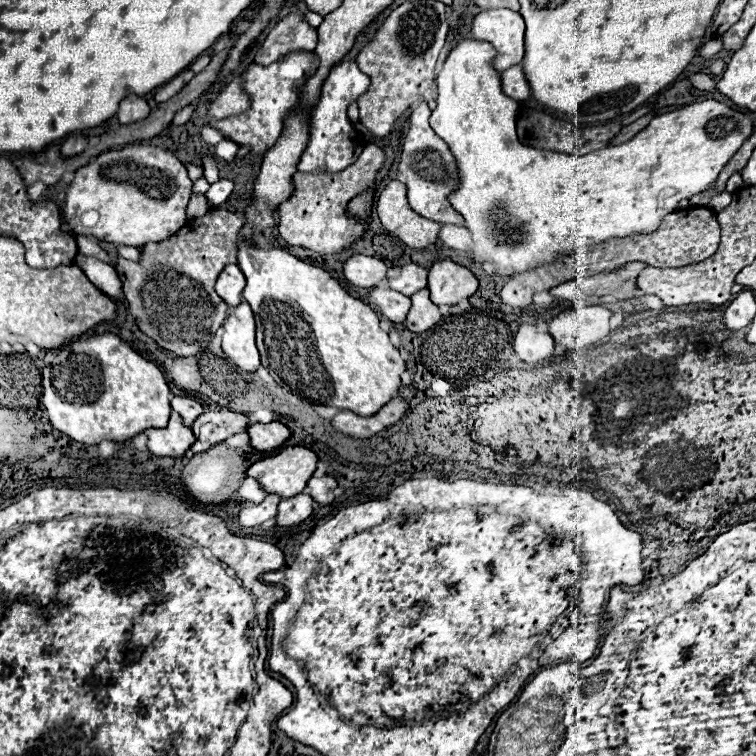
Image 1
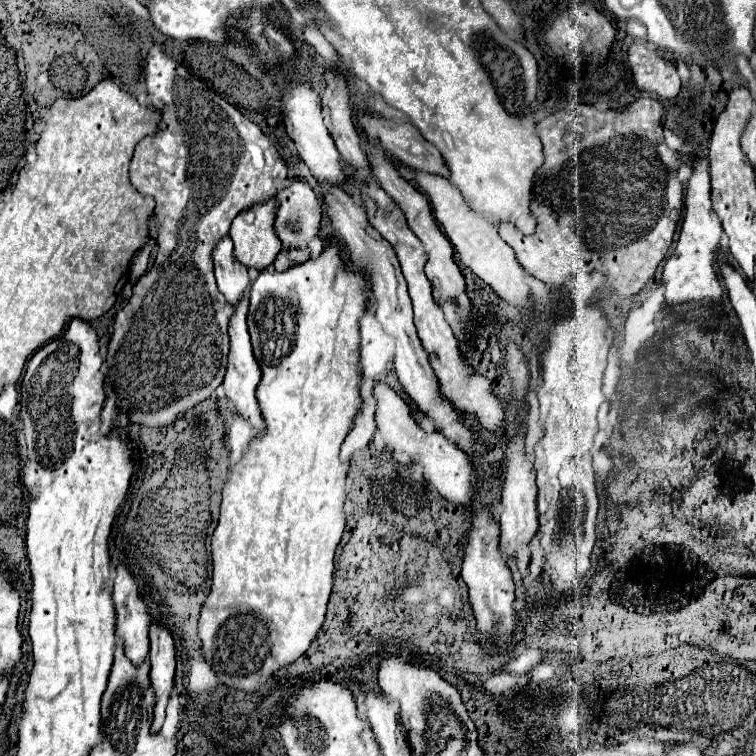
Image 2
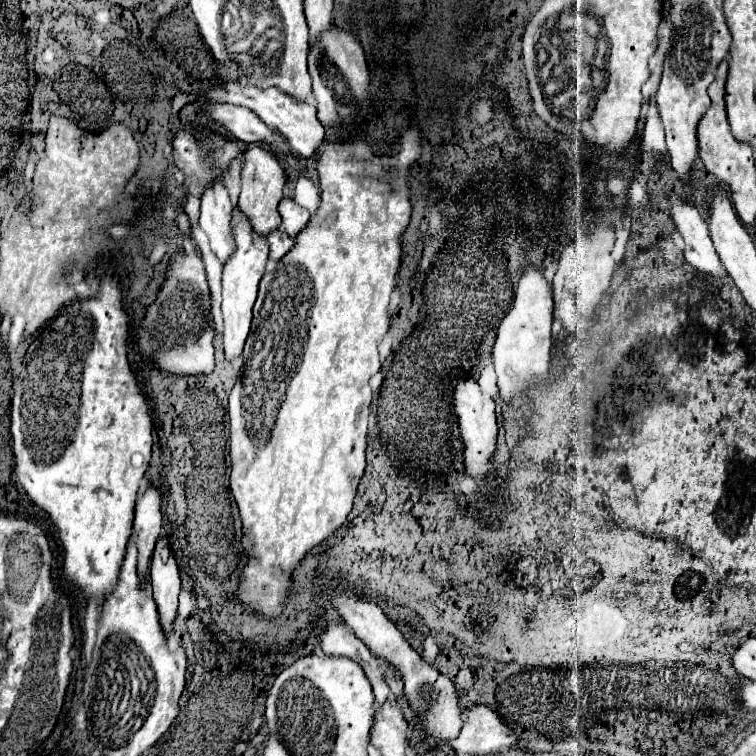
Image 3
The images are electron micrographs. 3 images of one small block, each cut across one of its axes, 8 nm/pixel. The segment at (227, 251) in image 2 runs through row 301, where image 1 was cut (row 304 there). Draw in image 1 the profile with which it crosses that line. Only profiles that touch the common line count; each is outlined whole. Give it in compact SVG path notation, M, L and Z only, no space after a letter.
M228 264L224 268L224 272L218 276L216 292L228 304L228 312L232 312L234 306L238 306L242 302L244 286L246 286L246 278L244 278L242 270L236 264Z

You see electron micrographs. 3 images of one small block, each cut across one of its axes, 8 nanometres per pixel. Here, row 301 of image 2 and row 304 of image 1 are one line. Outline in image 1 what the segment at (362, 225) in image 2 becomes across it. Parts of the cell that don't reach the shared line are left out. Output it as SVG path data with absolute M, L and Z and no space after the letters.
M372 288L370 298L380 308L382 316L386 316L388 320L398 322L398 324L404 322L406 314L410 310L410 298L400 292L394 292L390 288Z

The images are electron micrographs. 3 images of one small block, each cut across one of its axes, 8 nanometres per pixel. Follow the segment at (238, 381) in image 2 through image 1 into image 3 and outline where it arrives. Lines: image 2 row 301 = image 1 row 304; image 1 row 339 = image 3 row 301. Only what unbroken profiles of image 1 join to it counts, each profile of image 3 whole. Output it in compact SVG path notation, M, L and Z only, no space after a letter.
M234 208L234 222L232 222L234 238L236 238L236 252L232 258L226 262L224 272L222 272L222 316L224 316L224 354L226 360L236 360L242 354L244 342L250 332L250 322L252 322L252 306L256 302L256 292L258 292L258 282L264 274L264 266L268 260L268 242L266 238L258 236L252 226L248 224L246 216Z

